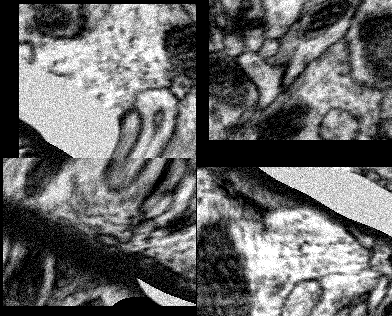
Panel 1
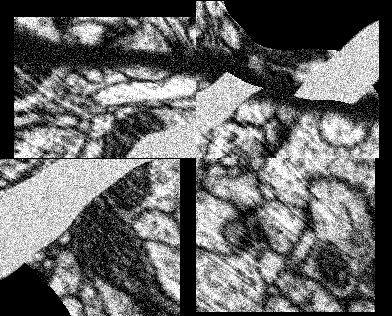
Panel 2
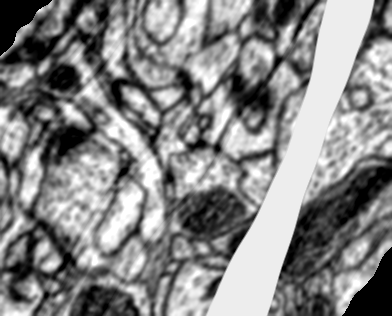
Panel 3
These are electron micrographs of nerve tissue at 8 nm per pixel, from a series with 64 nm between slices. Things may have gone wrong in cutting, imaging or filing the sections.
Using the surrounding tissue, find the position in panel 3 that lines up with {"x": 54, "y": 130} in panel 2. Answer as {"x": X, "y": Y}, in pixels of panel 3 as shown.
{"x": 175, "y": 293}

